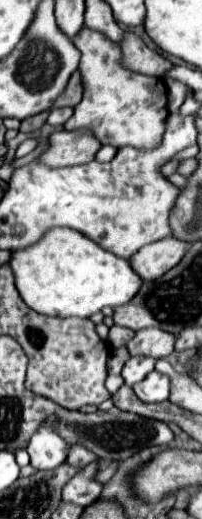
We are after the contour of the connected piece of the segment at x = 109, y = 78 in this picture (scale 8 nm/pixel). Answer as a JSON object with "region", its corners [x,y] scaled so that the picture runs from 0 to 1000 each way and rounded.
{"region":[[[411,48],[361,71],[361,87],[401,102],[391,141],[411,156],[411,191],[371,206],[361,225],[322,237],[322,249],[431,249],[480,272],[579,287],[619,279],[678,287],[777,283],[807,268],[827,229],[827,183],[807,152],[619,137],[579,121],[579,106],[599,106],[599,98],[579,98],[579,83],[510,64],[441,56],[431,48]]]}

